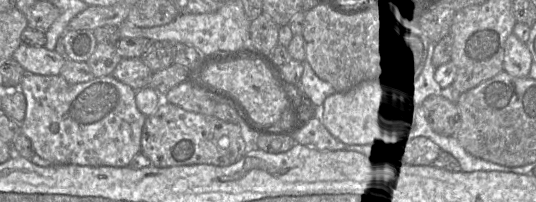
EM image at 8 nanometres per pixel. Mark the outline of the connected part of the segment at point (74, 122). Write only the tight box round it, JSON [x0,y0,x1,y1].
[18,73,147,167]

